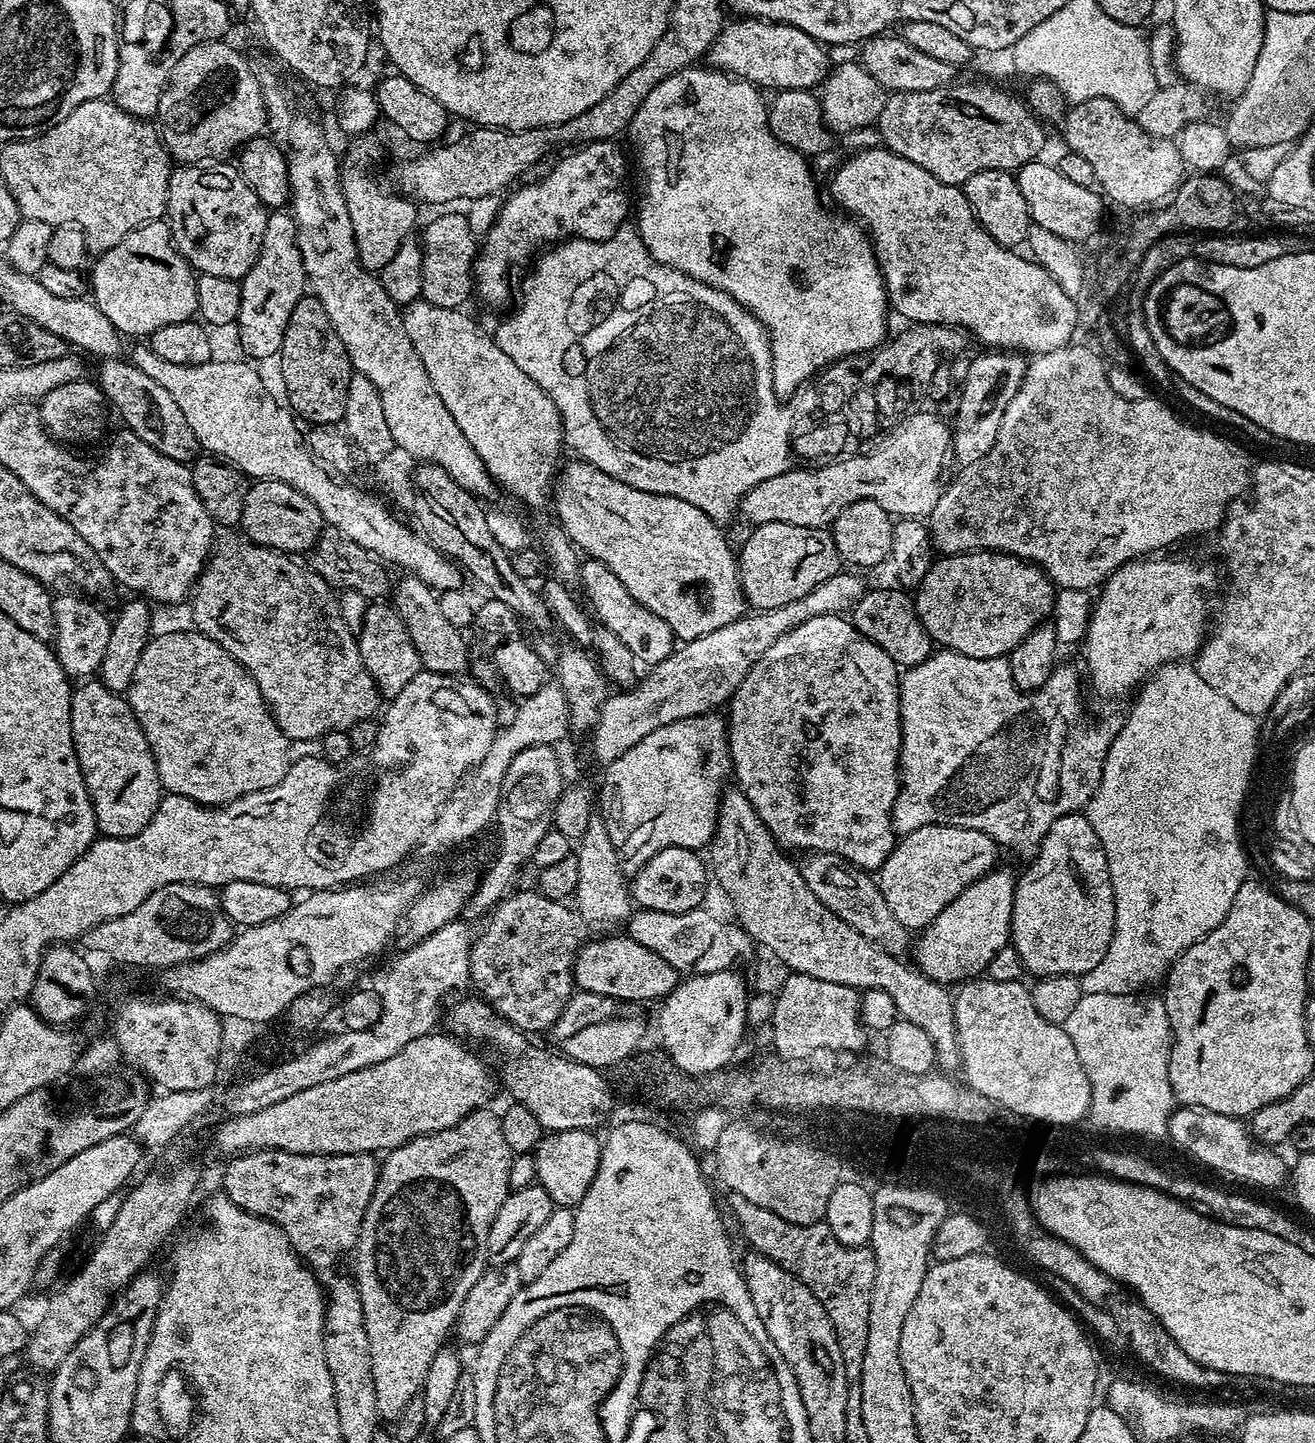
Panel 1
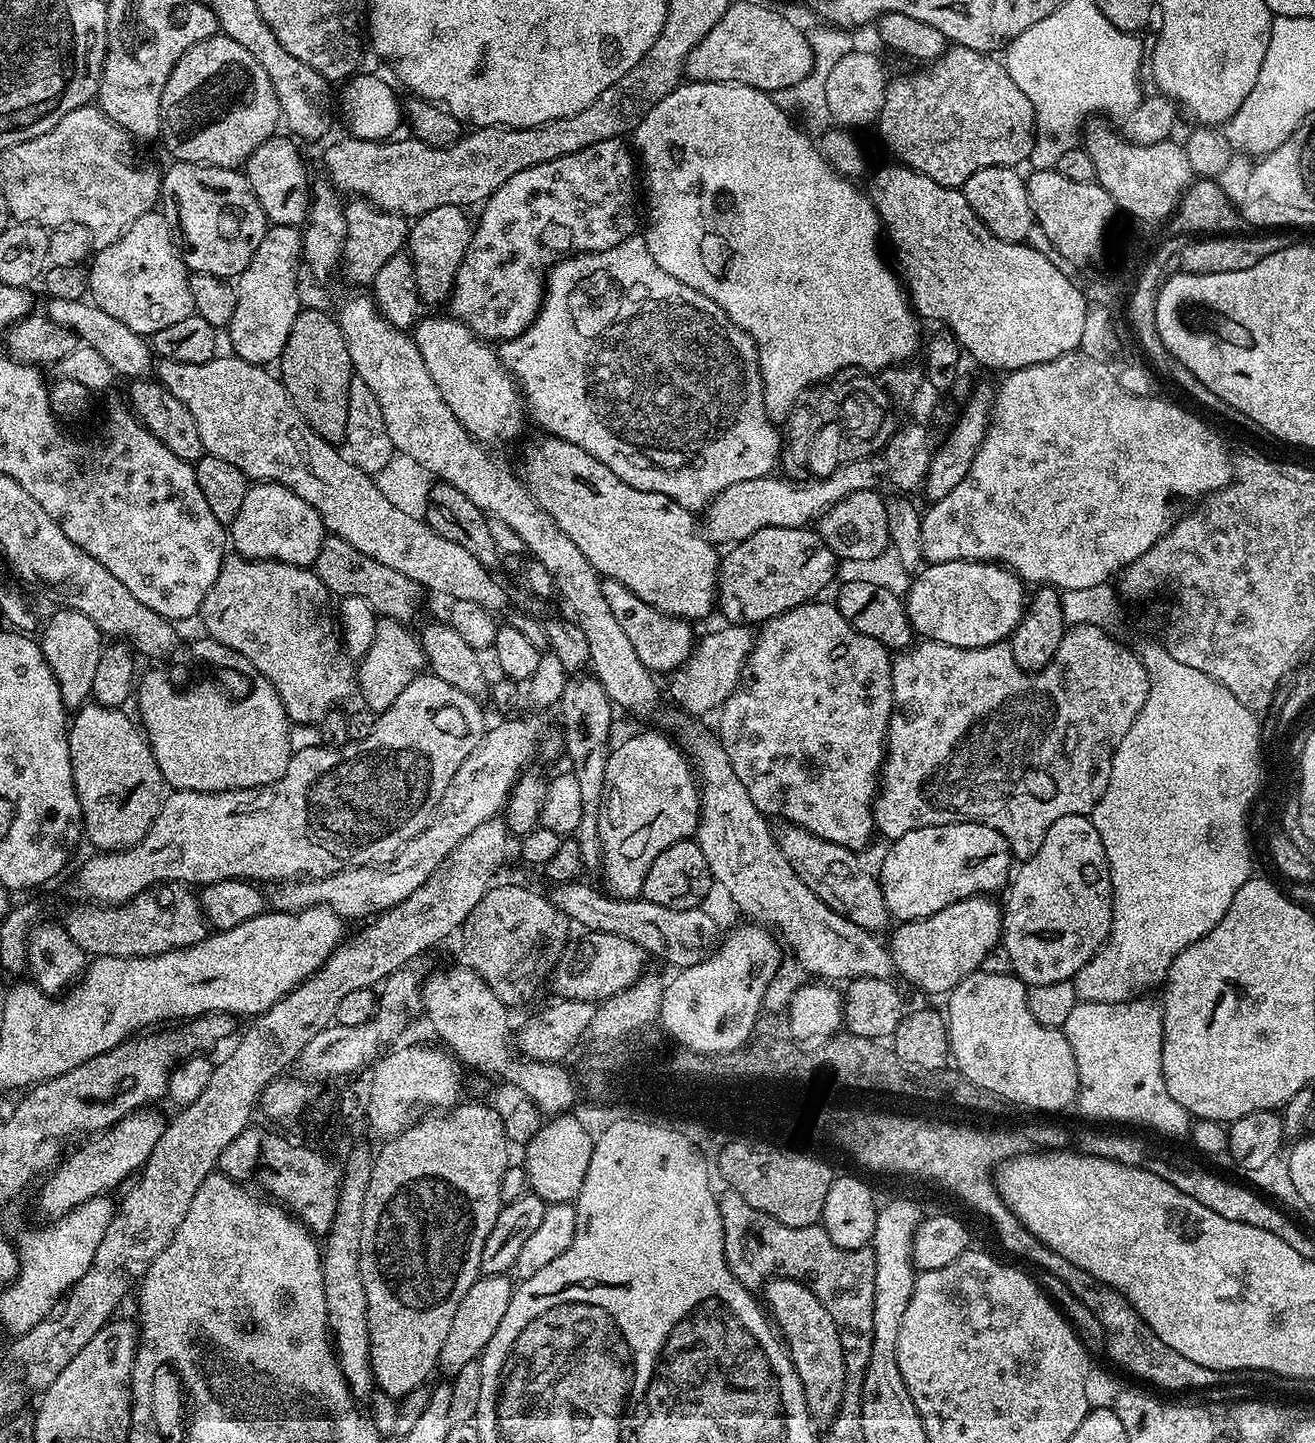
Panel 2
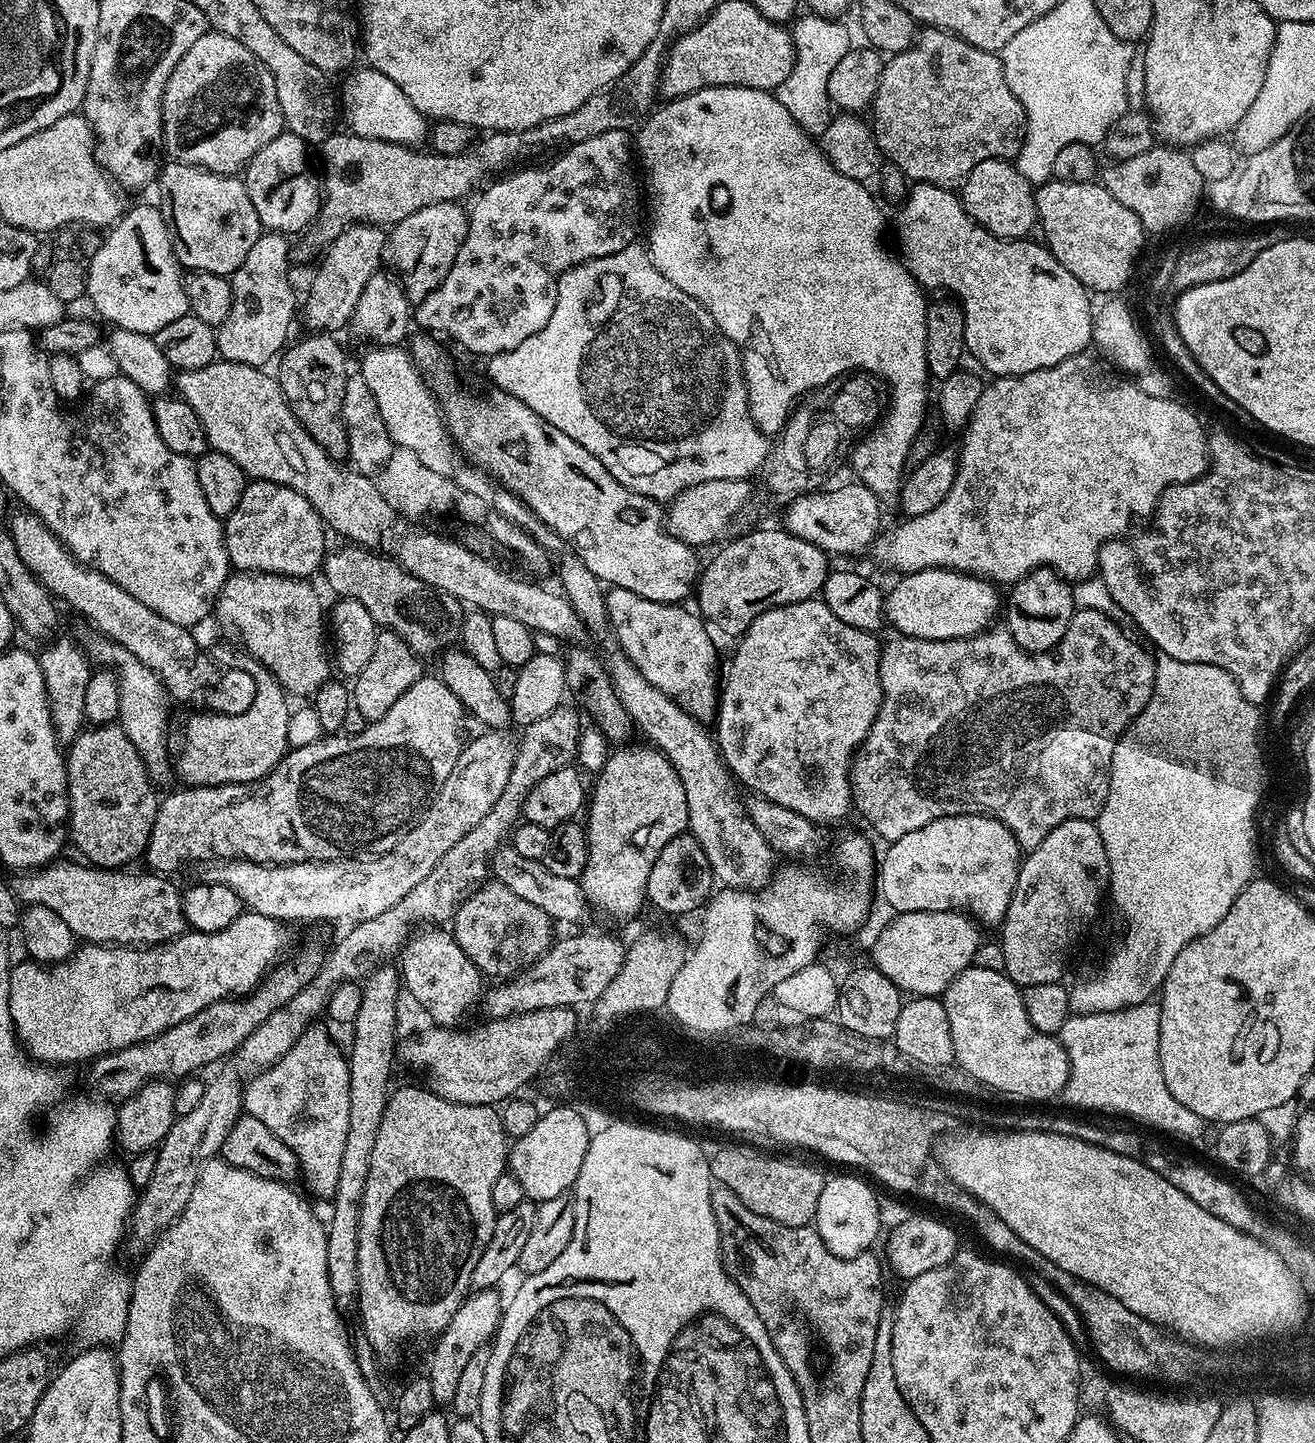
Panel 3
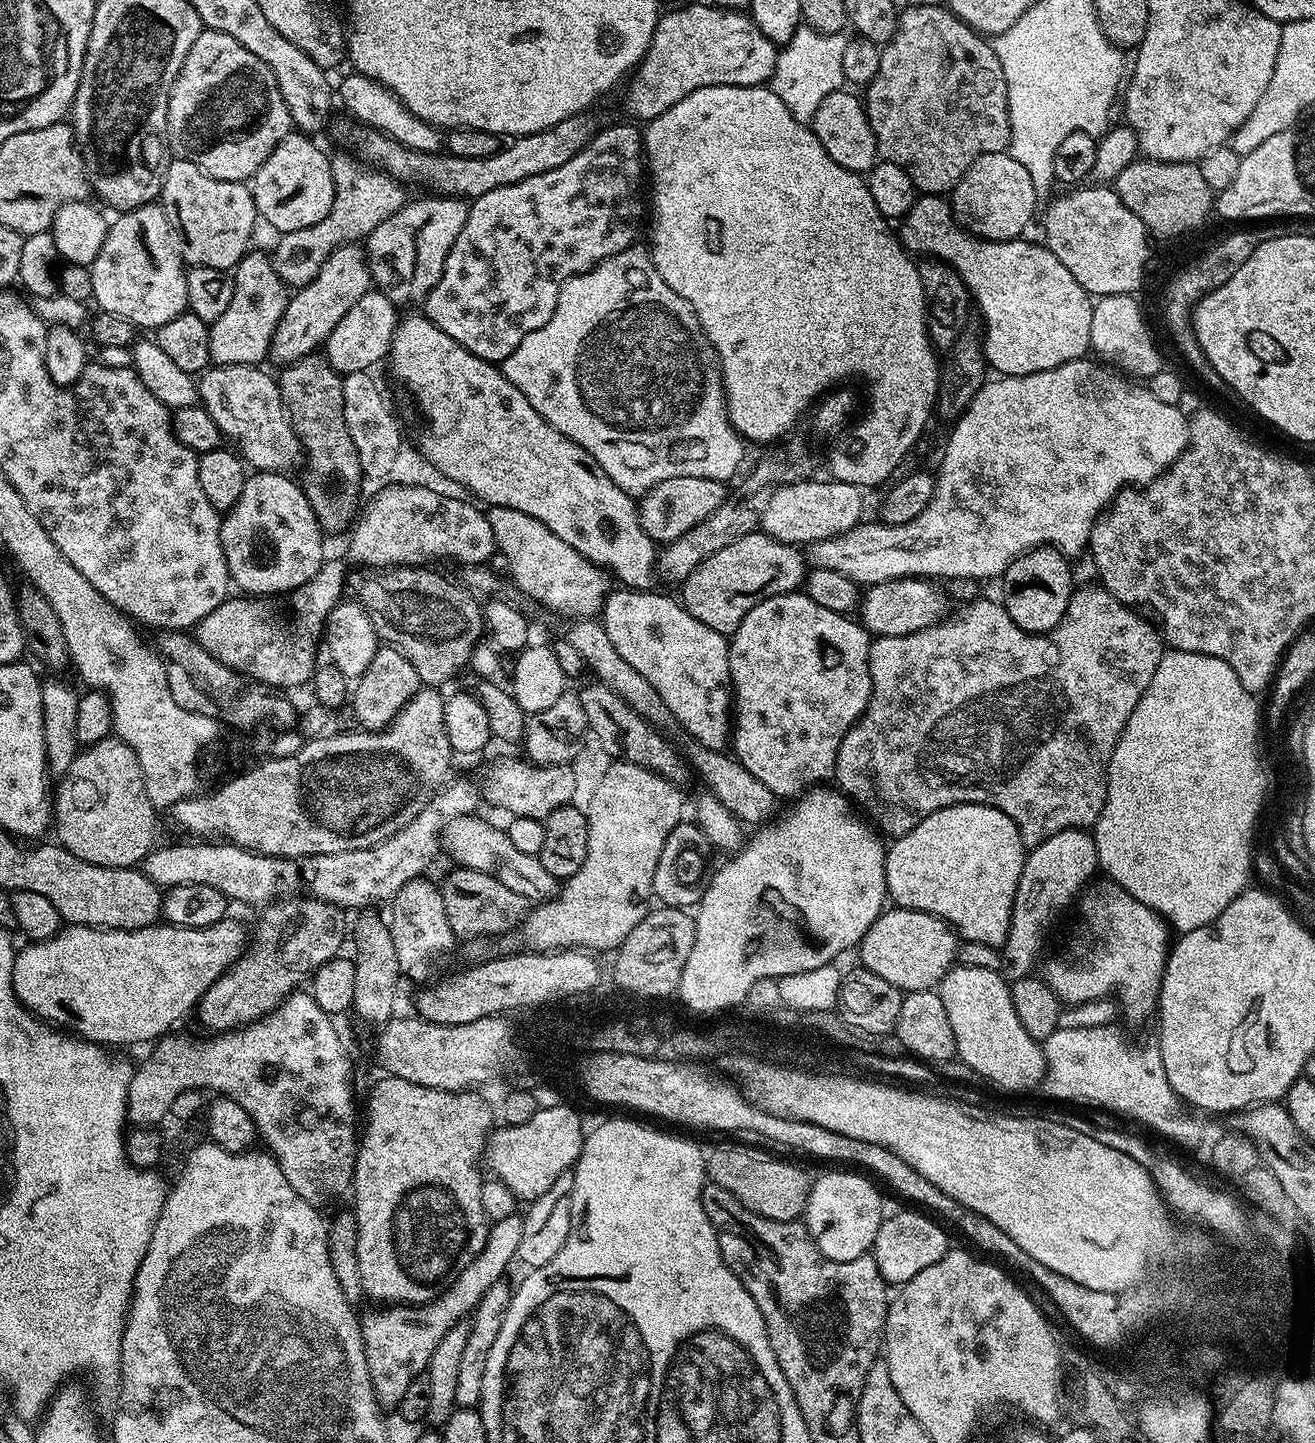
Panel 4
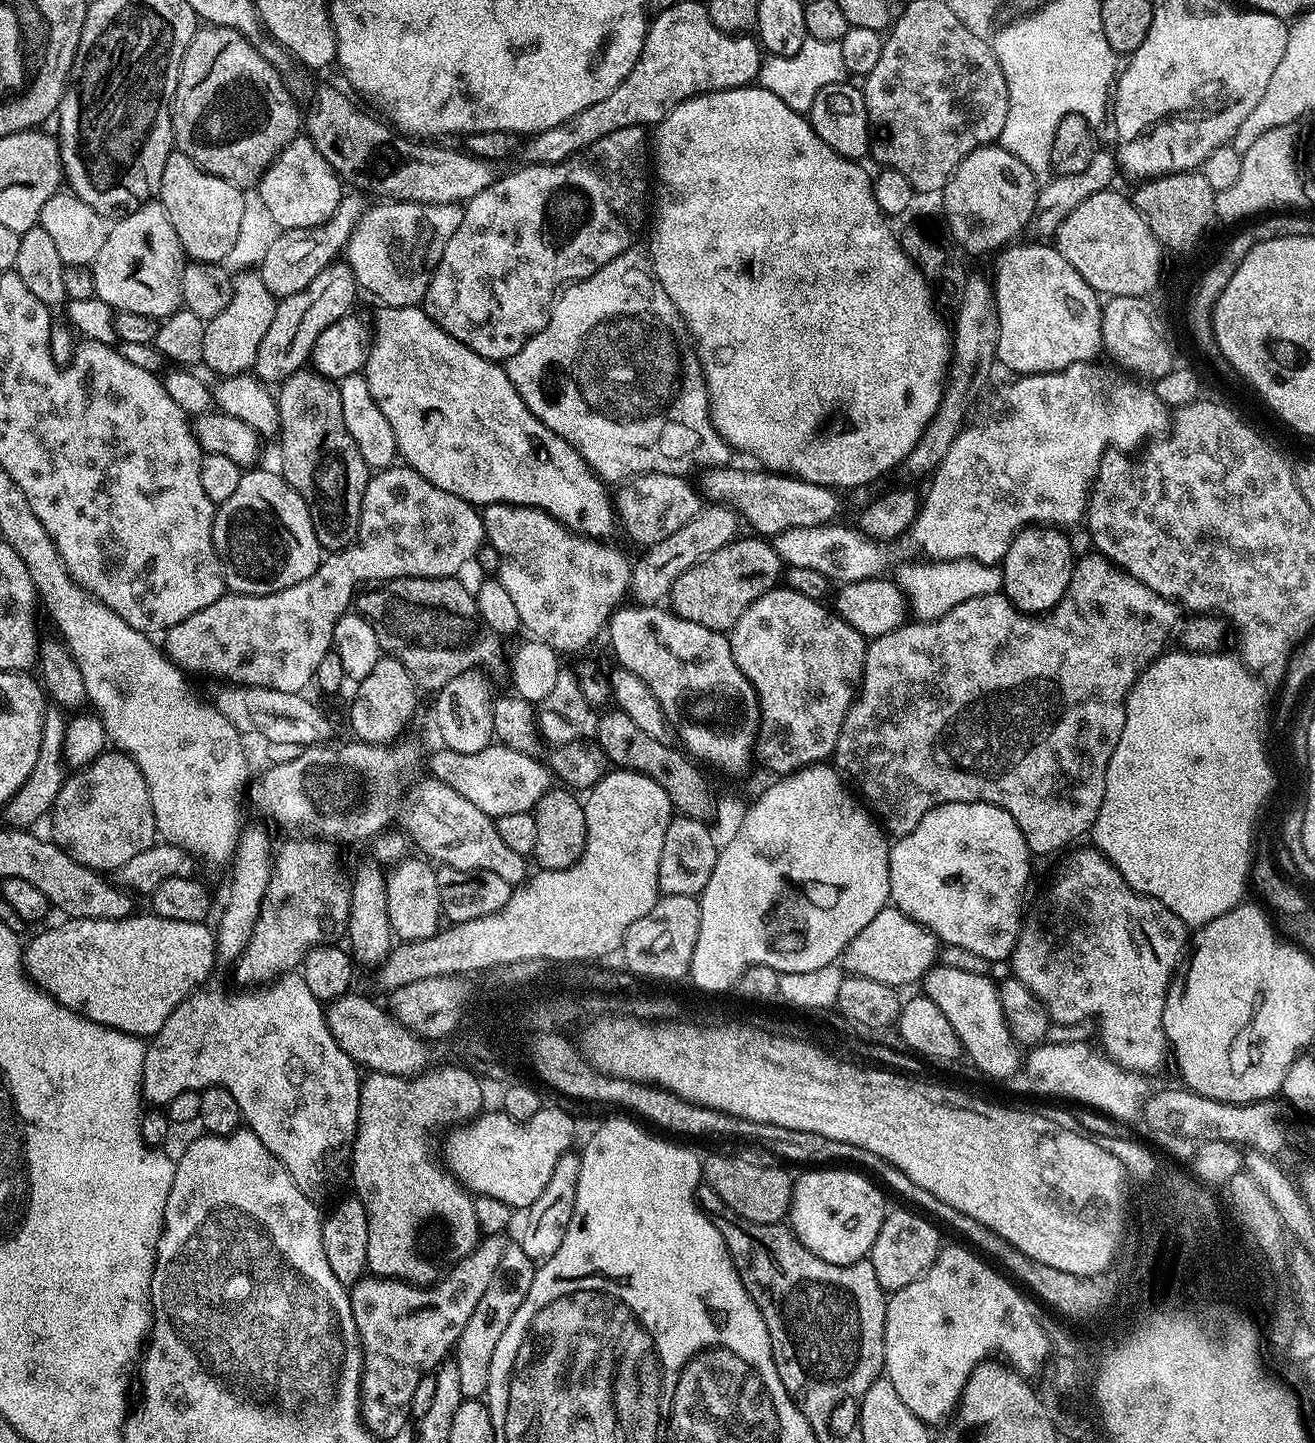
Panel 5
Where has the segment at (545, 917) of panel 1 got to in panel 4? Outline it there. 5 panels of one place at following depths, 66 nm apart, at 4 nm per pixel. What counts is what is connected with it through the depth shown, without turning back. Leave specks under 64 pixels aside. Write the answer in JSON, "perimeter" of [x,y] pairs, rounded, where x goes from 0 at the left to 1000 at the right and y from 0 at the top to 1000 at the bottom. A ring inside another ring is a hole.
{"perimeter":[[[346,601],[334,615],[336,620],[336,628],[339,631],[339,639],[348,650],[353,649],[374,649],[376,646],[385,646],[398,638],[402,631],[403,625],[397,620],[382,614],[379,608],[367,606],[360,602]]]}

